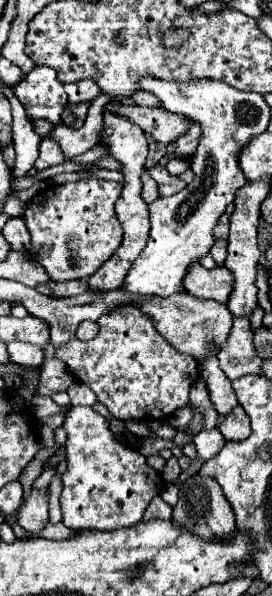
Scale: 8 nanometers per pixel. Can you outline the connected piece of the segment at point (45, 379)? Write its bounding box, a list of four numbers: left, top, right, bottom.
[37,344,73,396]

